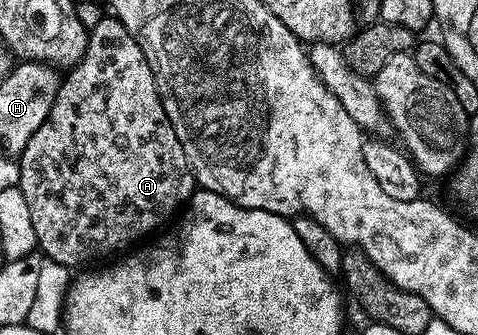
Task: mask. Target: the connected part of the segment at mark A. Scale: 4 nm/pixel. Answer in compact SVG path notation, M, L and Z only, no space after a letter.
M105 17L90 27L81 61L66 72L49 117L29 137L29 145L25 145L17 162L17 186L25 193L29 214L33 216L38 250L69 269L138 244L142 235L161 226L171 214L174 216L197 190L185 149L181 149L181 141L177 141L177 133L163 108L153 69L129 29L114 17Z

